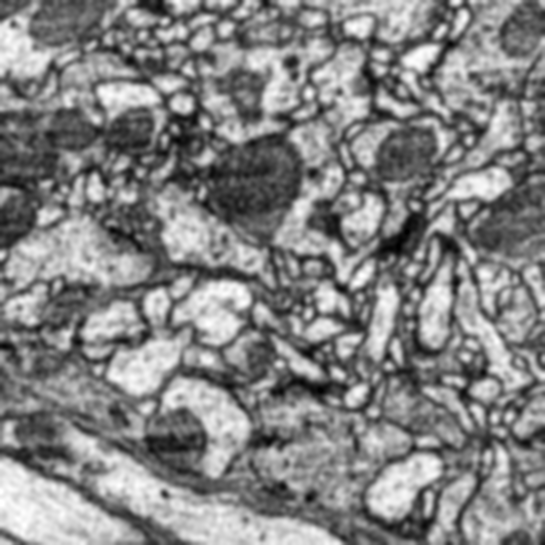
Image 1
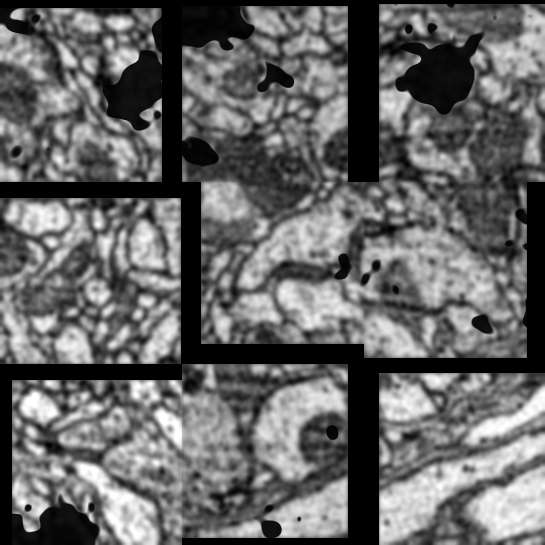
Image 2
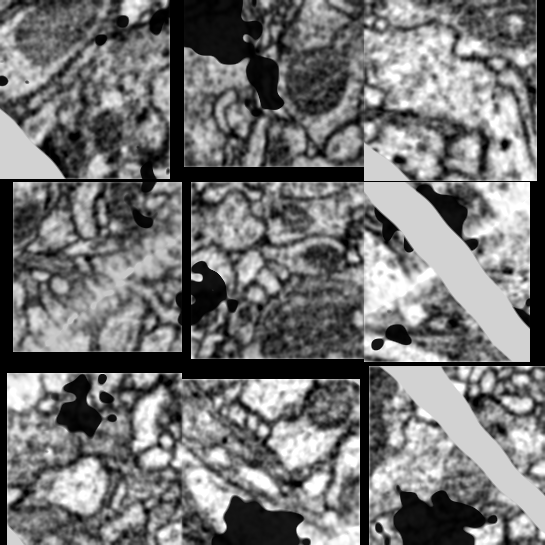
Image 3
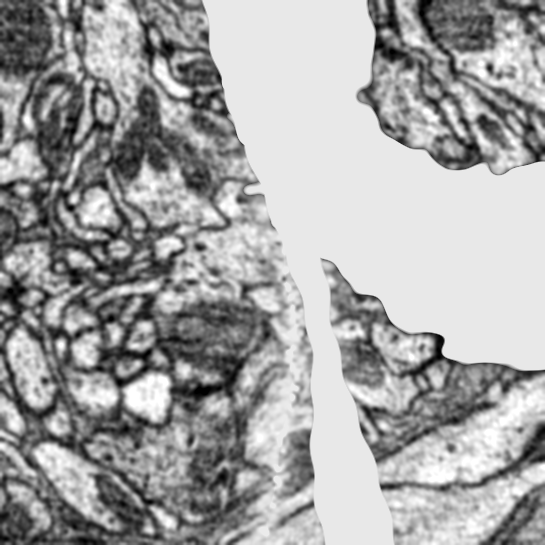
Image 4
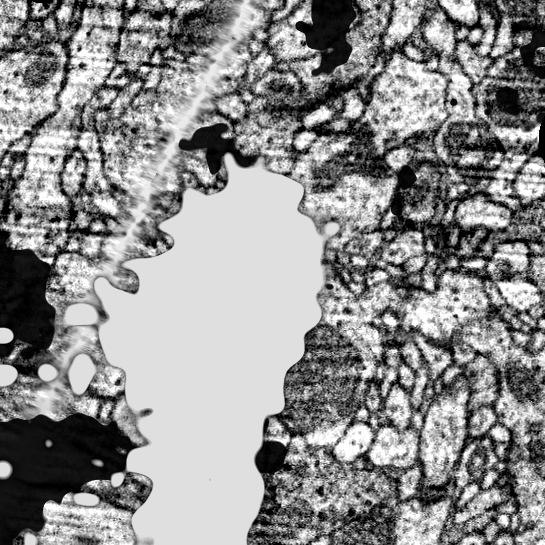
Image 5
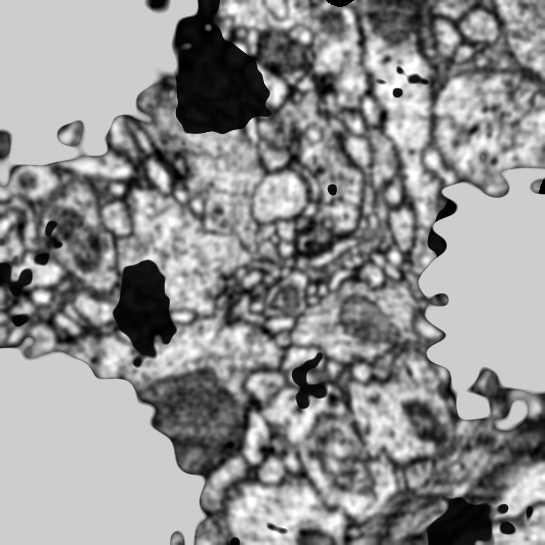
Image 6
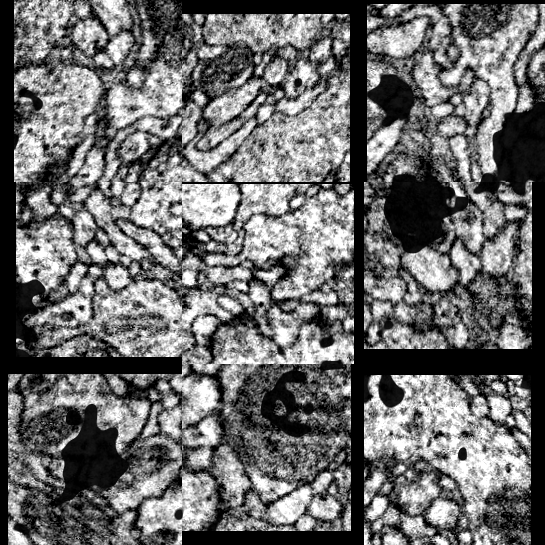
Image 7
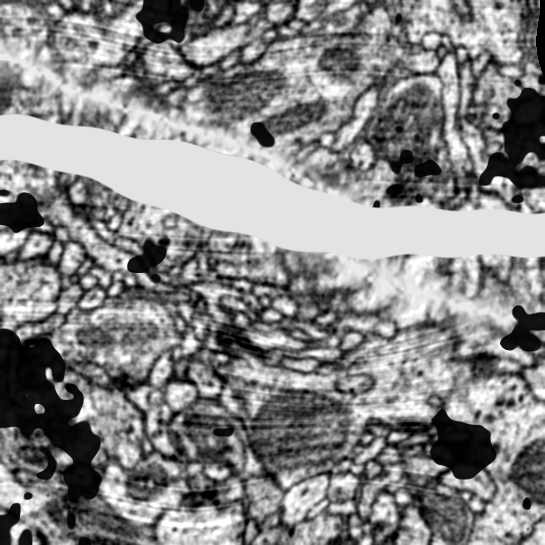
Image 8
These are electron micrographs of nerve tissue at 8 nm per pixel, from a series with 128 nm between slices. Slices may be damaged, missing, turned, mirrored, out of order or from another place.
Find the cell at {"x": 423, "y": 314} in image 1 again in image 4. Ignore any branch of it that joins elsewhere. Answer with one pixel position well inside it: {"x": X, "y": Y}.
{"x": 34, "y": 385}

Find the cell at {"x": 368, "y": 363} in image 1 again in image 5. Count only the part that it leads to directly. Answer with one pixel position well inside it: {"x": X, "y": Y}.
{"x": 398, "y": 449}

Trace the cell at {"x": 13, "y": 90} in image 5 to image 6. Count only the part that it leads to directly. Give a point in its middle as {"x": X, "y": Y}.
{"x": 495, "y": 127}

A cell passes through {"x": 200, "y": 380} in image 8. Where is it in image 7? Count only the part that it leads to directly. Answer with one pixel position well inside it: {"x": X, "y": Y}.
{"x": 206, "y": 364}

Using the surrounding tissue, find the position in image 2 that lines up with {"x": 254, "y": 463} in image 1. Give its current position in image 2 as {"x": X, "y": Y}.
{"x": 238, "y": 460}

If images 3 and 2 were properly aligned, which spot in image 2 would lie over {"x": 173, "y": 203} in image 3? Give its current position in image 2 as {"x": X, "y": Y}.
{"x": 41, "y": 254}

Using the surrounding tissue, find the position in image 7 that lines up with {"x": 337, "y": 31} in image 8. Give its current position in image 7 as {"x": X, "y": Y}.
{"x": 320, "y": 107}

